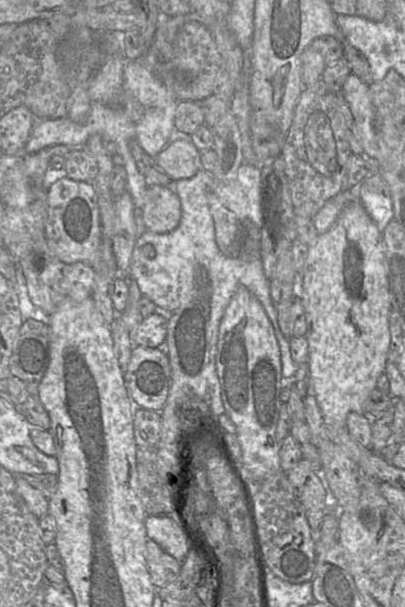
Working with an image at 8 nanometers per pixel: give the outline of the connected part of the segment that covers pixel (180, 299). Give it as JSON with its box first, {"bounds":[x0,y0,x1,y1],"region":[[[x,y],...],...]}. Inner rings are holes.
{"bounds":[128,163,299,403],"region":[[[243,163],[237,171],[236,178],[231,182],[222,182],[211,172],[201,169],[191,178],[173,181],[170,189],[180,200],[180,222],[168,233],[151,233],[147,230],[137,236],[128,277],[135,280],[142,295],[168,311],[175,311],[189,302],[194,302],[204,289],[209,296],[210,305],[210,321],[207,325],[219,321],[227,301],[239,287],[248,289],[264,307],[275,330],[282,361],[283,379],[280,399],[282,403],[287,403],[292,392],[296,392],[295,373],[299,365],[291,357],[290,338],[282,335],[277,326],[276,309],[270,297],[261,260],[259,257],[242,256],[242,253],[236,257],[224,256],[215,242],[214,222],[211,216],[212,206],[222,204],[243,224],[252,225],[258,230],[263,226],[258,164]],[[147,244],[152,245],[155,250],[153,257],[147,257],[142,252],[142,247]]]}

